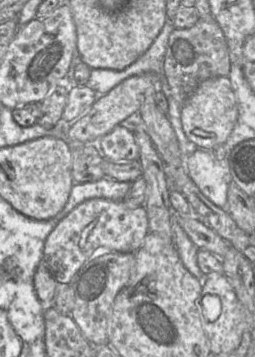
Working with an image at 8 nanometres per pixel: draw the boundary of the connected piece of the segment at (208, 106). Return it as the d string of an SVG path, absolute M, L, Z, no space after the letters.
M228 76L208 78L200 82L181 108L183 131L198 149L211 150L217 145L223 145L231 134L237 117L237 98Z

